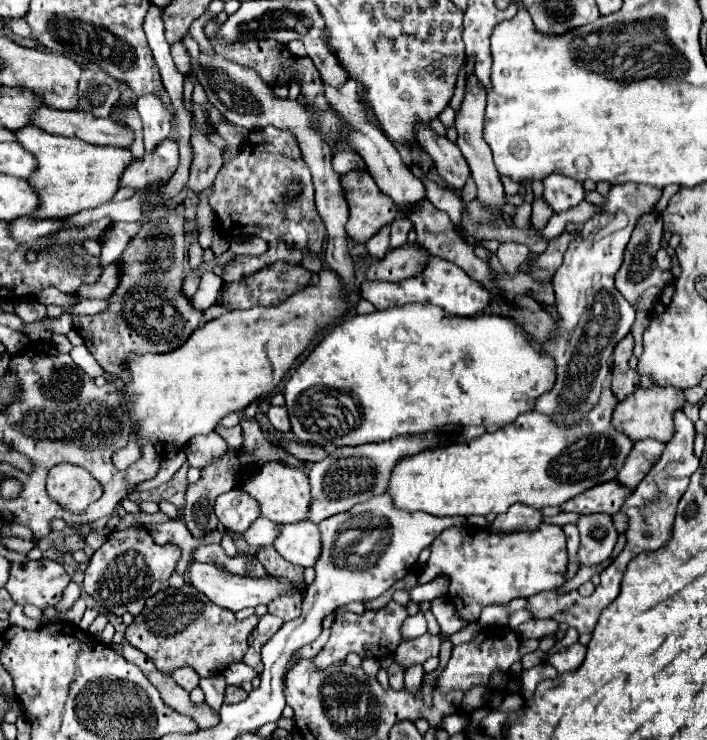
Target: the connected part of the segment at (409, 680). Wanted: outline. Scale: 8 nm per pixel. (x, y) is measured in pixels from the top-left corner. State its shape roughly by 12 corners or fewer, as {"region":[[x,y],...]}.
{"region":[[422,666],[406,670],[406,692],[420,692]]}

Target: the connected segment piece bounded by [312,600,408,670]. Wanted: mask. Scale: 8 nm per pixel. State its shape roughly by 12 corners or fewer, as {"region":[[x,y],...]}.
{"region":[[388,602],[336,618],[318,670],[350,652],[384,660],[396,652],[406,608]]}

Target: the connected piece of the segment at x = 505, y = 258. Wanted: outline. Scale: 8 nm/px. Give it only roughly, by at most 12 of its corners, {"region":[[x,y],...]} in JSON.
{"region":[[500,244],[496,256],[508,274],[530,258],[524,244]]}

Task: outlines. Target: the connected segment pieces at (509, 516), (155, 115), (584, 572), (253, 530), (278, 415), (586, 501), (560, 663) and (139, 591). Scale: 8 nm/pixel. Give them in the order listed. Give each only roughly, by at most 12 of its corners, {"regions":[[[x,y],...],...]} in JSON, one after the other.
{"regions":[[[526,504],[498,514],[490,532],[536,530],[542,514]],[[156,94],[140,96],[144,146],[170,138],[172,114]],[[611,563],[598,566],[580,567],[570,581],[558,588],[558,594],[577,590],[594,574],[601,574]],[[258,518],[242,534],[252,548],[270,546],[280,528]],[[270,406],[270,424],[280,432],[290,430],[284,406]],[[616,480],[566,500],[562,512],[616,514],[630,494]],[[580,642],[556,652],[548,662],[560,672],[574,672],[586,656]],[[142,528],[112,532],[84,592],[106,612],[138,616],[168,588],[176,544]]]}

